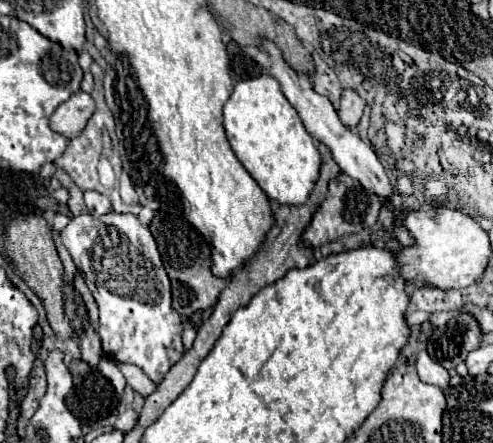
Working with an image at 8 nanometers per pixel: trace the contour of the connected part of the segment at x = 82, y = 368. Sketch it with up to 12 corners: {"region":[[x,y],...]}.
{"region":[[72,360],[70,412],[86,426],[112,414],[108,380]]}

